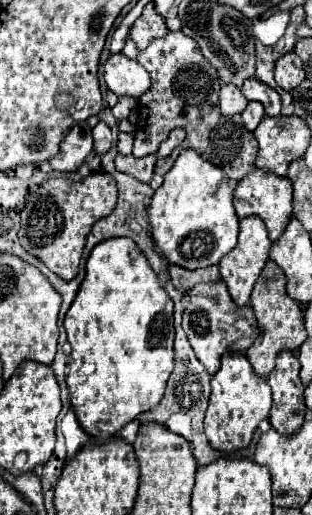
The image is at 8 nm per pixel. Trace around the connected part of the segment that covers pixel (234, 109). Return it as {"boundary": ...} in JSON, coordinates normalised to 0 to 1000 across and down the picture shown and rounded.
{"boundary":[[[712,163],[705,175],[705,210],[718,225],[750,225],[782,217],[795,194],[782,190],[782,183],[769,179],[769,171],[756,171],[750,163]]]}

